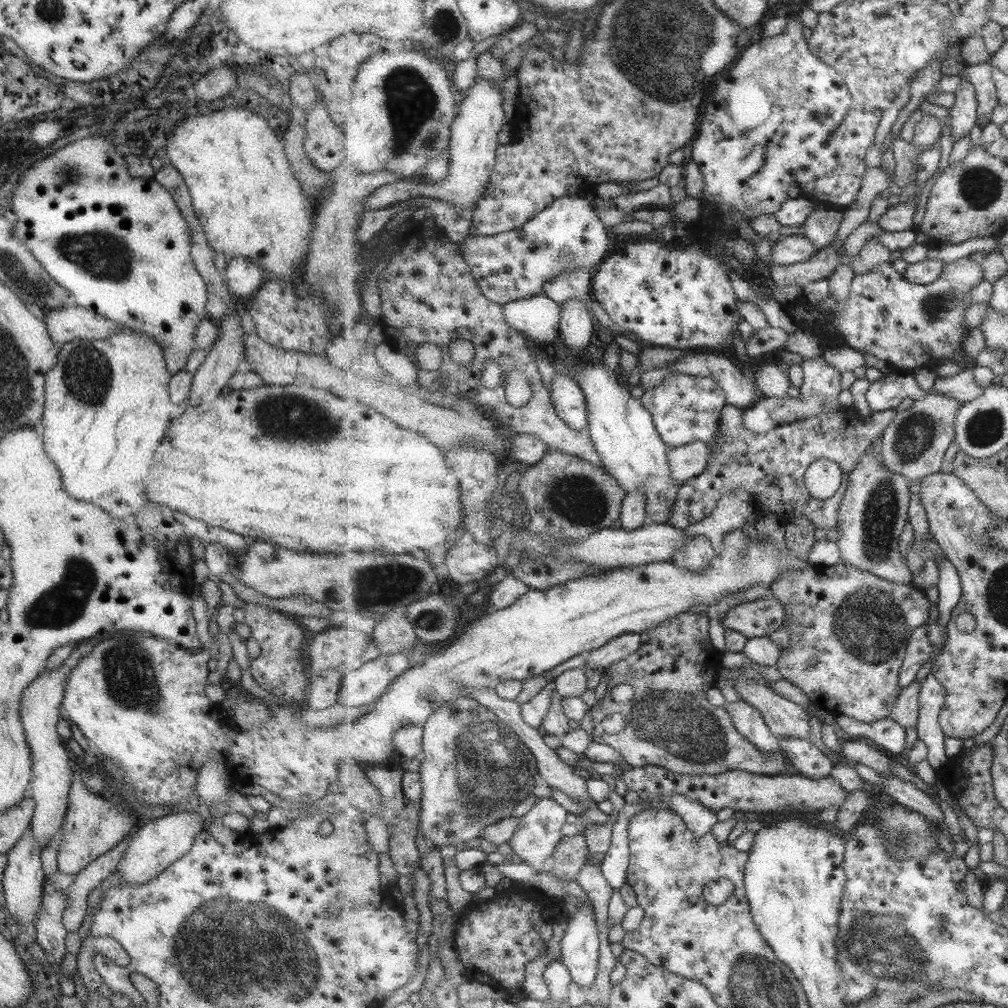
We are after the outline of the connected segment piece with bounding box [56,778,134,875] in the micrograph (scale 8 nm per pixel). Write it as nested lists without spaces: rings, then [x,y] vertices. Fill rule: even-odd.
[[[75,778],[71,782],[68,810],[62,831],[56,838],[59,871],[66,874],[78,874],[98,856],[112,850],[127,836],[133,826],[132,812],[124,810],[114,800],[104,800],[101,795],[92,794],[79,778]]]

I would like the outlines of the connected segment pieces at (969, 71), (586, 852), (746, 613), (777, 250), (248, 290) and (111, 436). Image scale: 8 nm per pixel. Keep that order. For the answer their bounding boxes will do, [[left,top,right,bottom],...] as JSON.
[[965,60,1000,123],[551,834,591,882],[725,591,787,638],[771,230,820,266],[227,256,267,300],[43,331,183,520]]

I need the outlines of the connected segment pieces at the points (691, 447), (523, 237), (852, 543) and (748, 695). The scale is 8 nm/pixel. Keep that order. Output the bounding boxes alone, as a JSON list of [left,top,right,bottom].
[[669,440,711,484],[461,195,613,305],[837,441,917,585],[735,679,813,738]]

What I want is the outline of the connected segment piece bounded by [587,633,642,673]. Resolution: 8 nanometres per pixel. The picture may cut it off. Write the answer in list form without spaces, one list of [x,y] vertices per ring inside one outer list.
[[[630,633],[619,636],[587,655],[589,669],[600,670],[604,673],[608,668],[620,663],[620,660],[626,660],[636,654],[641,648],[642,636],[640,634]]]

